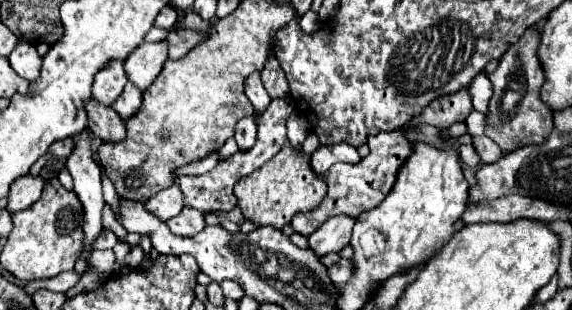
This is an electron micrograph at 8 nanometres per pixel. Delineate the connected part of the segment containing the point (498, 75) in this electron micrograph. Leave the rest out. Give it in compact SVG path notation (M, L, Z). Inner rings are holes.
M529 27L527 33L499 59L499 67L489 75L493 83L493 97L489 101L489 117L485 135L491 137L503 153L511 153L523 145L539 145L547 141L553 131L553 111L541 99L541 87L545 83L545 71L541 69L537 49L541 43L541 33Z

